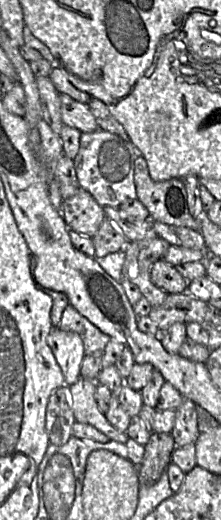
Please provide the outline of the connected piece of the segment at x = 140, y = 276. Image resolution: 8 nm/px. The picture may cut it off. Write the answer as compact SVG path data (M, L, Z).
M161 237L128 242L122 267L123 278L137 285L152 307L160 306L167 293L155 286L150 279L152 265L161 260L170 244Z

